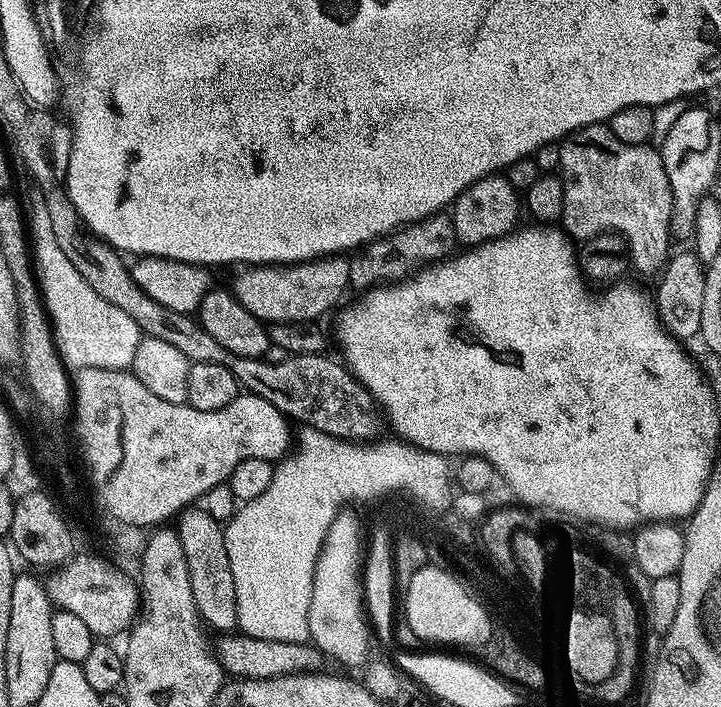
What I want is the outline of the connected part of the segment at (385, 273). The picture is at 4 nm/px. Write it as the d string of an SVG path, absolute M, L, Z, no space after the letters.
M451 215L428 216L416 224L407 224L405 228L399 228L389 236L382 236L379 240L372 241L363 250L357 251L348 260L350 285L353 289L373 290L387 285L389 282L407 280L421 269L449 259L457 251L457 248L458 241Z

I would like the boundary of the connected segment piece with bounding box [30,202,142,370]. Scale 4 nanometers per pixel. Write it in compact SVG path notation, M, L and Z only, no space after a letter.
M42 202L30 208L30 247L34 253L34 271L44 298L44 307L52 321L56 334L56 349L69 369L105 368L106 370L128 370L142 339L138 322L118 310L114 302L106 302L102 294L94 294L94 286L74 270L74 262L66 258L62 246L54 238L50 214Z

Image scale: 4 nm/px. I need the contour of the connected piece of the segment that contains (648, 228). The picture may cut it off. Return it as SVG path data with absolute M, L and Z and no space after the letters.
M607 123L579 128L571 136L564 137L559 148L558 175L564 187L559 223L563 231L576 242L589 240L603 232L616 232L628 243L631 267L635 271L637 268L644 276L654 275L655 277L668 263L670 253L673 251L672 244L674 244L671 230L671 186L661 153L648 144L626 146L626 142L614 138Z

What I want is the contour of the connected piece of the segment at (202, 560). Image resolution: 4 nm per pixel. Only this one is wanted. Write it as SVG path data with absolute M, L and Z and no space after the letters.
M188 510L179 517L178 531L182 550L186 553L186 570L190 570L194 606L198 606L201 620L213 633L235 633L238 628L238 602L234 594L234 574L230 574L230 558L226 558L224 524L205 512Z

